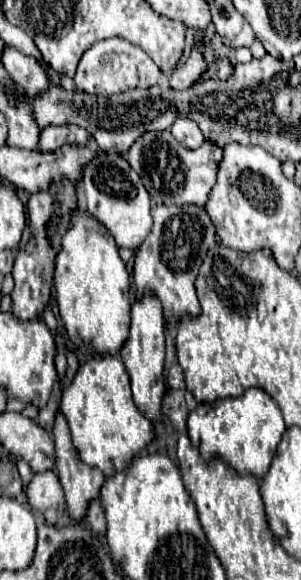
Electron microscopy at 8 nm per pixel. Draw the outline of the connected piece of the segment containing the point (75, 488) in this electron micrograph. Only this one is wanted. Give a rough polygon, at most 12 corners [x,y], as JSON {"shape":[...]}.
{"shape":[[55,415],[57,475],[73,519],[99,497],[105,475],[79,459],[67,419]]}

